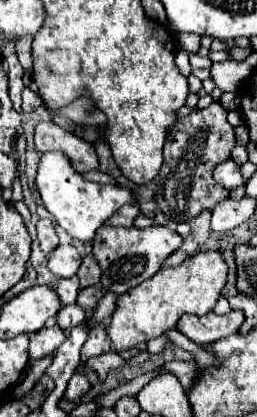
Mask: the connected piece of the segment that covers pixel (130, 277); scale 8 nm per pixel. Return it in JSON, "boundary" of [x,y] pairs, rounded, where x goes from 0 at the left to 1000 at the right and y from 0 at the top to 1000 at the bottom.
{"boundary":[[[397,542],[381,547],[366,580],[358,580],[358,609],[389,633],[397,647],[397,691],[444,705],[482,705],[506,691],[553,681],[584,662],[599,662],[630,628],[693,600],[708,585],[708,571],[654,552],[646,542],[591,542],[568,552],[545,547],[444,547],[444,542]]]}

